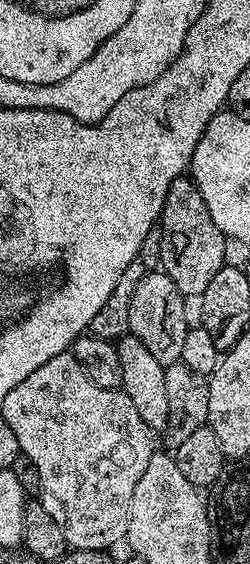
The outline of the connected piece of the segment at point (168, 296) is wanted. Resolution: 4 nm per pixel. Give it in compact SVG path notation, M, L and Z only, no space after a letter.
M153 269L144 275L130 297L128 330L131 335L138 337L138 341L142 341L142 345L146 345L151 355L162 364L180 362L182 345L186 342L186 333L190 326L184 303L186 297L160 269Z

